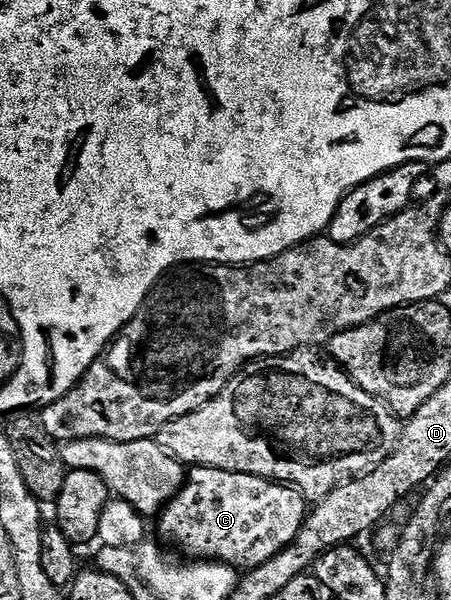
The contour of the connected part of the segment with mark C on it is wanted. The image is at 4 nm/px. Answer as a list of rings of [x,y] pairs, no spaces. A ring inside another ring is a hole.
[[[198,466],[189,469],[186,474],[186,481],[181,486],[180,491],[172,498],[172,501],[164,507],[159,515],[160,530],[173,542],[176,546],[181,546],[186,553],[189,554],[189,559],[192,560],[211,560],[213,562],[223,562],[226,566],[233,568],[255,568],[261,566],[263,562],[268,562],[276,554],[282,553],[284,549],[291,545],[292,541],[298,536],[300,525],[304,523],[306,517],[306,499],[298,490],[293,490],[292,487],[283,485],[279,482],[272,482],[269,478],[259,478],[258,476],[250,476],[249,474],[231,474],[225,470],[215,470],[209,466]]]

